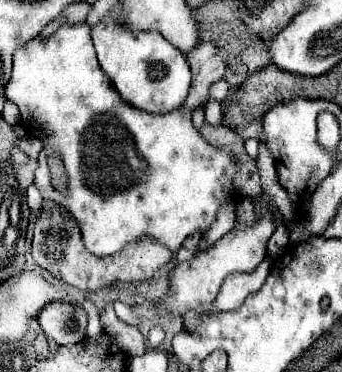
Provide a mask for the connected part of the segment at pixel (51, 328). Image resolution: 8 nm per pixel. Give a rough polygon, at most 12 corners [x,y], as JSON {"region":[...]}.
{"region":[[47,304],[37,320],[61,346],[85,338],[87,314],[77,304]]}

